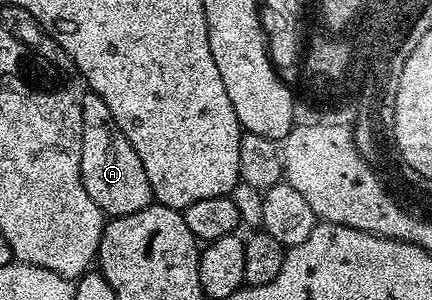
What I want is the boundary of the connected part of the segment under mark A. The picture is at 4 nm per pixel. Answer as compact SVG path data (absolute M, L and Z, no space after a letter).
M88 91L85 94L85 97L79 98L82 115L82 187L86 187L86 195L90 195L90 199L94 199L96 206L109 218L134 215L134 211L142 211L154 201L150 179L146 179L146 167L142 167L138 151L130 147L130 139L126 139L118 123L114 123L110 107L106 107L104 100L96 93Z

